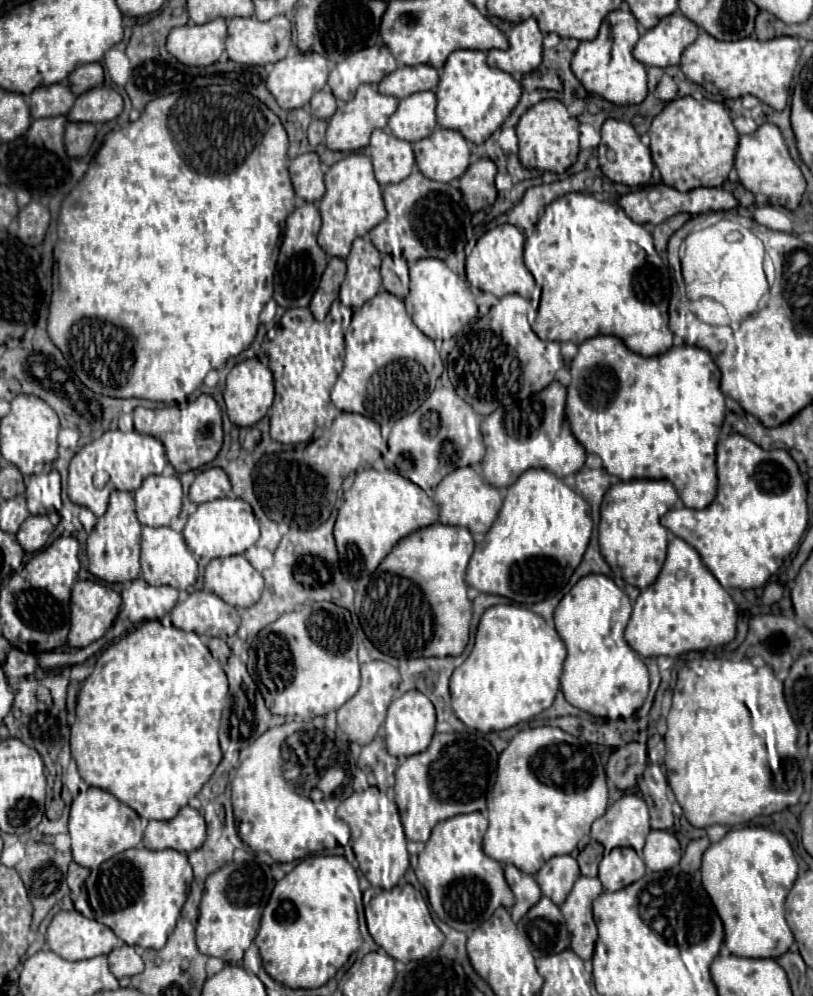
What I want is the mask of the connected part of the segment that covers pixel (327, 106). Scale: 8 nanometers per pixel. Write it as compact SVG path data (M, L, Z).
M322 89L318 93L314 93L314 97L310 99L310 113L316 119L328 119L332 117L336 111L336 99L328 89Z

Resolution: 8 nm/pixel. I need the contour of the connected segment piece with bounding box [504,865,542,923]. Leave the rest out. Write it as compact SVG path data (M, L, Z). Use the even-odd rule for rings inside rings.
M506 865L504 871L506 871L506 881L516 897L516 903L510 909L512 921L518 923L530 911L530 907L534 907L540 901L542 891L538 889L538 883L534 881L534 877L528 873L522 873L518 867Z

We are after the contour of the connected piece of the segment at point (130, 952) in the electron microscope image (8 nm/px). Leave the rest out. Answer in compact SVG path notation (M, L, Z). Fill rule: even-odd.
M120 945L116 947L110 955L110 971L120 979L120 977L132 977L142 973L144 969L144 961L140 957L140 953L136 951L136 947L130 945Z

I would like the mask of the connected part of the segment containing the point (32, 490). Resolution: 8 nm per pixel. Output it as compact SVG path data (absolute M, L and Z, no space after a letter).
M50 471L42 475L32 475L26 485L26 501L32 515L48 515L60 511L60 473Z

